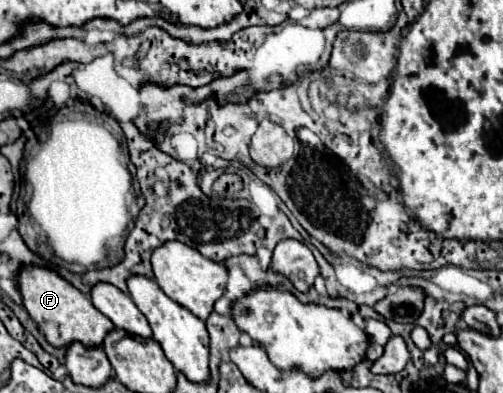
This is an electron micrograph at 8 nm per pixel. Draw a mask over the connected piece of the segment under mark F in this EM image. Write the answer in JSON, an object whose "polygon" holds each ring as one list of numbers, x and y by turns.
{"polygon":[[24,266,24,270,16,276,16,286,22,294,24,308,36,320,40,332,52,346,68,346,74,340,80,340,86,346,100,346,104,336,114,328,114,324,92,306,86,294,66,282,52,268]]}

